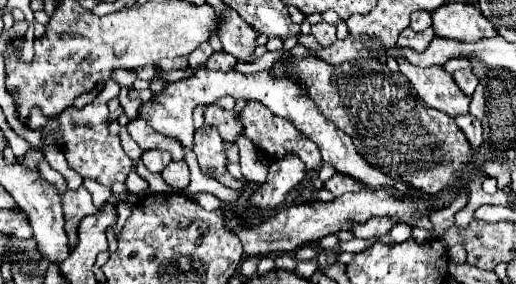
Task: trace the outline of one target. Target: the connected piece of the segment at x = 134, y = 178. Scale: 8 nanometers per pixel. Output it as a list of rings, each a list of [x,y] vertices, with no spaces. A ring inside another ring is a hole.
[[[132,170],[130,174],[128,174],[128,178],[126,178],[126,186],[128,186],[128,190],[130,192],[148,192],[150,190],[150,186],[148,186],[148,182],[144,180],[144,178],[140,178],[138,174],[136,174],[136,170]]]

